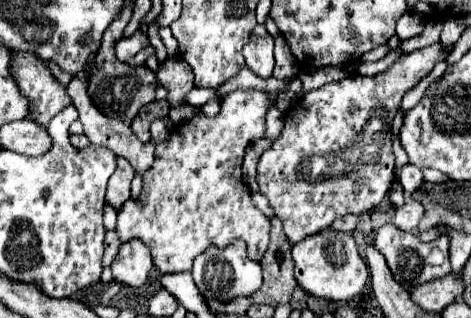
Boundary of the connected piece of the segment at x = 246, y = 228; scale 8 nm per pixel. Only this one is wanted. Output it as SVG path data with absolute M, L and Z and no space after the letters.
M232 91L222 101L222 111L216 117L196 115L194 119L176 125L168 139L156 145L156 159L152 167L144 175L144 187L137 199L130 199L128 205L118 213L118 227L116 233L122 243L132 239L140 239L144 245L150 247L154 267L162 275L182 273L192 269L194 257L204 253L208 247L224 249L236 239L246 243L246 255L252 261L260 261L270 243L270 219L254 207L250 189L242 183L242 159L246 147L252 141L258 141L266 133L266 113L276 103L280 91Z

